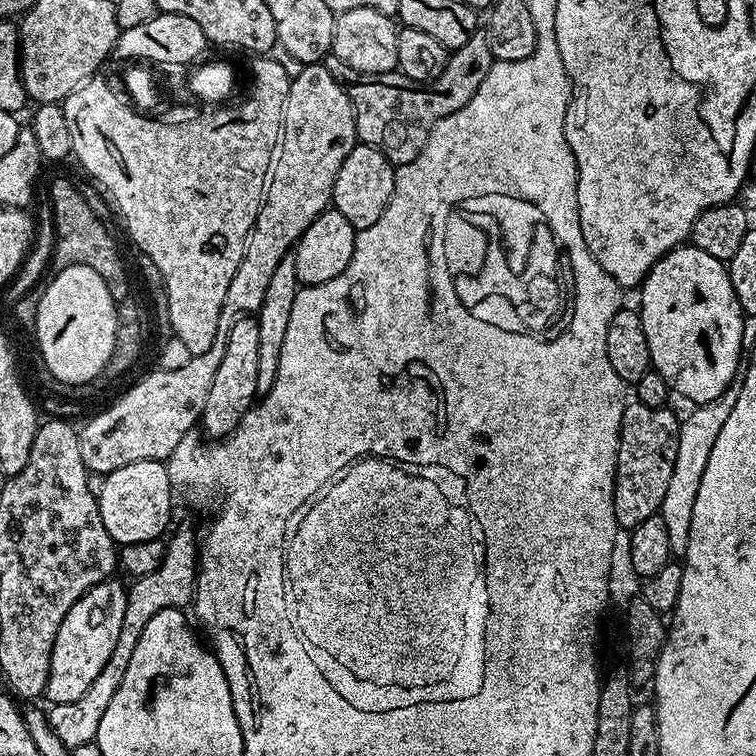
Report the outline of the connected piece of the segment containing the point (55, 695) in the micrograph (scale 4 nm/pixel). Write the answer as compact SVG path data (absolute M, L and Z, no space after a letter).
M109 578L70 606L70 614L62 618L62 626L58 626L52 652L48 655L48 677L43 699L48 700L49 705L78 702L78 698L90 690L118 642L127 597L125 585L120 585L116 578Z

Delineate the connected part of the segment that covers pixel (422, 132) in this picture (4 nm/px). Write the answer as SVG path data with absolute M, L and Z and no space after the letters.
M477 30L470 42L458 46L449 55L446 70L442 70L442 74L433 80L411 80L399 70L361 74L331 54L325 56L322 63L348 92L352 109L356 111L357 141L377 148L390 163L399 166L414 162L426 146L434 126L438 126L442 118L462 110L462 106L478 94L478 86L482 86L482 78L490 74L494 61L490 54L490 42L486 42L483 31Z

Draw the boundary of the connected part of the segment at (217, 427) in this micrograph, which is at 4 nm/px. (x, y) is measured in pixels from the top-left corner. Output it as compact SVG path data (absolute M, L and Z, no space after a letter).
M255 315L244 316L226 337L226 354L214 373L214 382L206 394L206 406L202 417L203 435L208 438L229 436L242 422L244 415L252 409L258 396L258 322Z

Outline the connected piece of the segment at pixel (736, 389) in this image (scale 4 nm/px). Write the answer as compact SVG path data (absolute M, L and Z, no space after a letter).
M736 377L732 380L722 395L714 402L693 407L688 416L681 419L678 434L678 458L674 458L674 474L670 474L670 490L666 490L666 498L662 515L666 522L666 530L669 531L670 550L673 557L682 558L689 545L690 520L693 518L694 501L698 496L698 486L701 484L702 474L705 473L706 462L709 461L710 452L714 441L726 419L734 410L741 394L743 379Z

